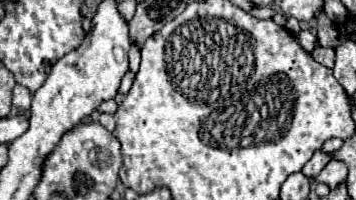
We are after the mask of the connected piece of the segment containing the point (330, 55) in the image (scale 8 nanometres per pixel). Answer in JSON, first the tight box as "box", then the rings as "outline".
{"box":[311,45,335,67],"outline":[[[317,45],[311,55],[313,55],[321,65],[325,65],[325,67],[333,67],[333,63],[335,63],[335,49],[333,49],[333,47],[321,47],[321,45]]]}

